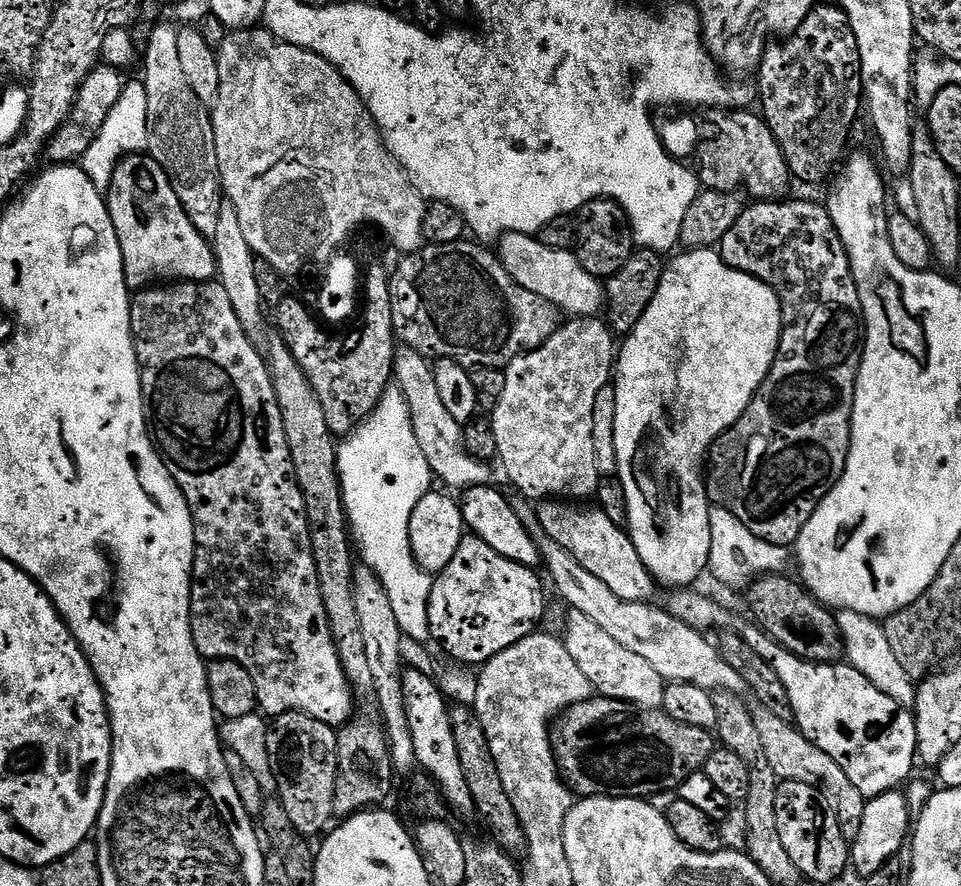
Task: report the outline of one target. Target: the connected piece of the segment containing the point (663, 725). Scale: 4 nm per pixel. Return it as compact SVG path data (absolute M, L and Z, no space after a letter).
M599 694L593 700L581 698L576 704L571 704L569 708L564 709L555 721L554 727L551 729L552 746L556 750L556 763L560 766L560 771L567 783L571 785L577 793L580 794L600 794L605 790L640 790L636 788L660 788L665 784L666 787L675 789L690 774L701 771L707 759L718 747L718 741L712 737L713 733L707 728L699 728L698 726L684 724L673 716L669 716L663 710L652 711L639 707L635 704L629 704L626 700L617 700L607 694Z

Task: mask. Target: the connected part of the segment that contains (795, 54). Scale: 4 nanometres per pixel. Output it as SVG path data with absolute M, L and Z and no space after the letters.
M835 3L823 4L813 8L811 14L796 27L795 32L781 39L784 40L781 44L769 43L764 50L764 57L760 59L758 69L758 77L760 76L758 100L764 103L762 115L768 121L768 129L776 135L776 140L784 151L788 171L797 181L805 180L808 184L820 184L824 179L827 181L837 171L845 155L844 147L848 144L848 131L851 130L856 115L859 112L861 115L864 96L864 83L860 77L858 38L854 38L854 30L850 26L848 15Z

